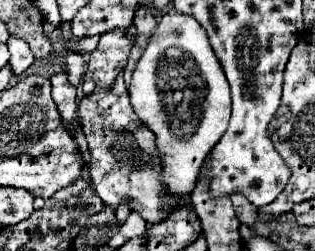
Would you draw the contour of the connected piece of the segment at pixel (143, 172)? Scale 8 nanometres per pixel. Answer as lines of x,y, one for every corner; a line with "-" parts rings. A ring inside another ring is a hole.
123,76
115,80
113,88
99,88
97,92
85,96
79,104
81,126
89,142
91,164
89,176
97,196
105,206
117,208
119,204
129,204
131,210
139,212
149,224
157,224
167,216
165,204
161,200
161,158
157,154
153,132
141,124
137,114
129,104
129,94

